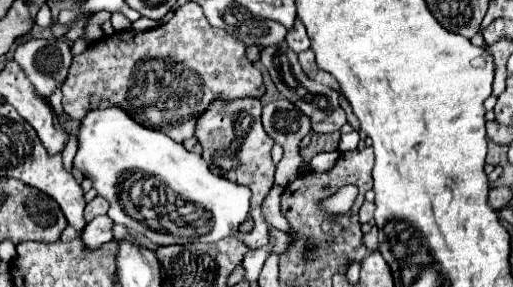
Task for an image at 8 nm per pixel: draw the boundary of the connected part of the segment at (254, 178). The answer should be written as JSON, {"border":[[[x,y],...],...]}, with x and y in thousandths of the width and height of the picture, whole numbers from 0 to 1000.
{"border":[[[458,341],[458,355],[419,348],[384,411],[380,481],[396,509],[396,557],[407,571],[415,606],[427,606],[458,641],[485,648],[489,732],[509,718],[513,690],[532,655],[536,571],[528,564],[532,488],[509,439],[509,355],[505,341]]]}

